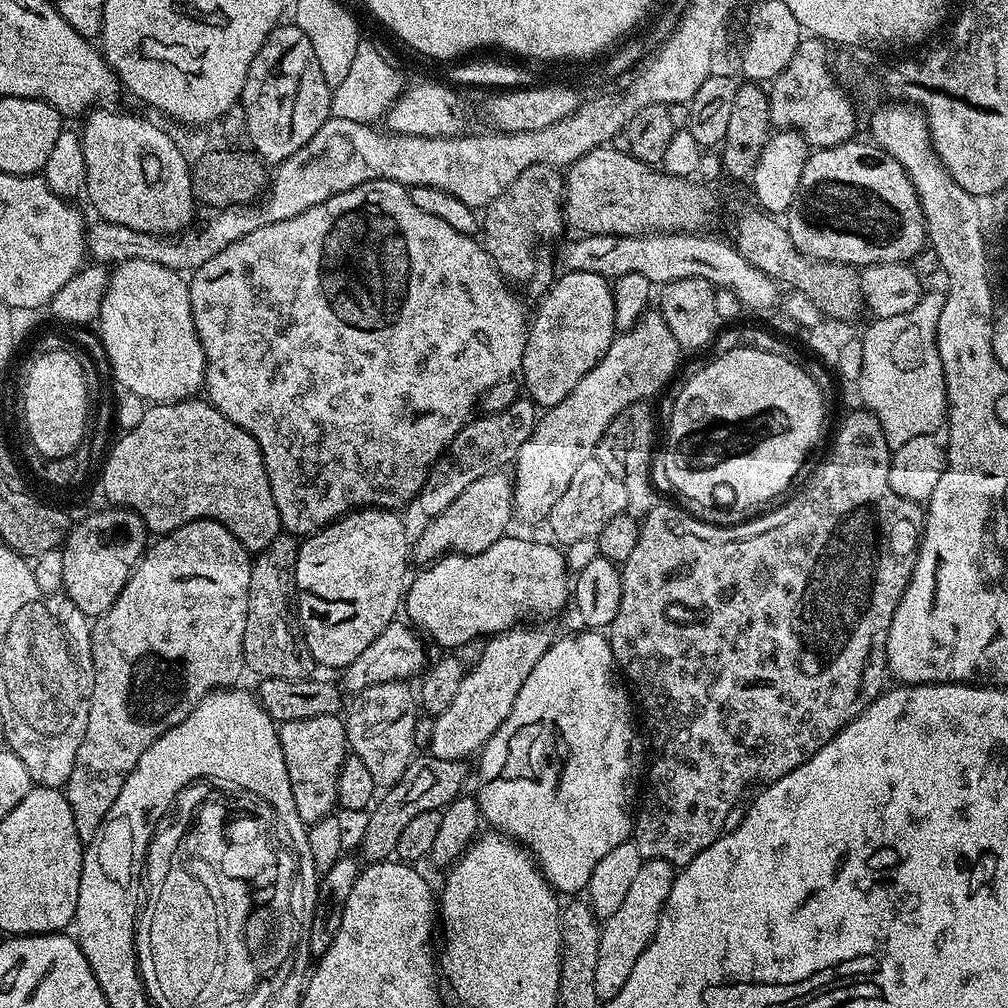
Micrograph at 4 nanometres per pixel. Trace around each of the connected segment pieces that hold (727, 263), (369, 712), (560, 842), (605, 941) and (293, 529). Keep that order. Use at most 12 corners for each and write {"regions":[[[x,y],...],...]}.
{"regions":[[[695,232],[580,234],[561,269],[654,286],[706,278],[745,309],[782,296],[734,243]],[[403,681],[353,695],[349,749],[377,787],[416,752],[415,693]],[[607,635],[553,639],[479,753],[560,894],[633,835],[646,744]],[[643,859],[601,925],[594,992],[614,998],[657,933],[675,865]],[[371,180],[188,280],[280,527],[404,510],[530,312]]]}

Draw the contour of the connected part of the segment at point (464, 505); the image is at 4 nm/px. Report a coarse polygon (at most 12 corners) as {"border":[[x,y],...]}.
{"border":[[513,477],[470,482],[410,556],[427,566],[490,550],[514,517]]}

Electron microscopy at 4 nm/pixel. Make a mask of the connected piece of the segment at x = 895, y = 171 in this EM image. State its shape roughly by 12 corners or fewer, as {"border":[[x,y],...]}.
{"border":[[860,138],[809,155],[794,246],[853,266],[928,238],[904,167]]}

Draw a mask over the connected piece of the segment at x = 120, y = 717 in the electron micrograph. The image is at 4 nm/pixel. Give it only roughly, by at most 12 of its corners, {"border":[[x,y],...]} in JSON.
{"border":[[217,520],[145,547],[92,624],[63,789],[98,834],[138,758],[245,675],[253,557]]}

